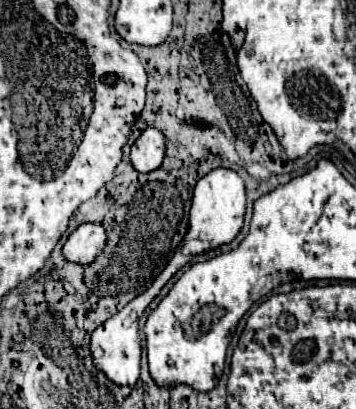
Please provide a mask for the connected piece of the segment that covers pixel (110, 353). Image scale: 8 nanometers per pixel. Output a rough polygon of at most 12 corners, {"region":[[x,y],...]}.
{"region":[[175,254],[151,288],[91,334],[93,364],[115,384],[139,378],[139,316],[191,258]]}

